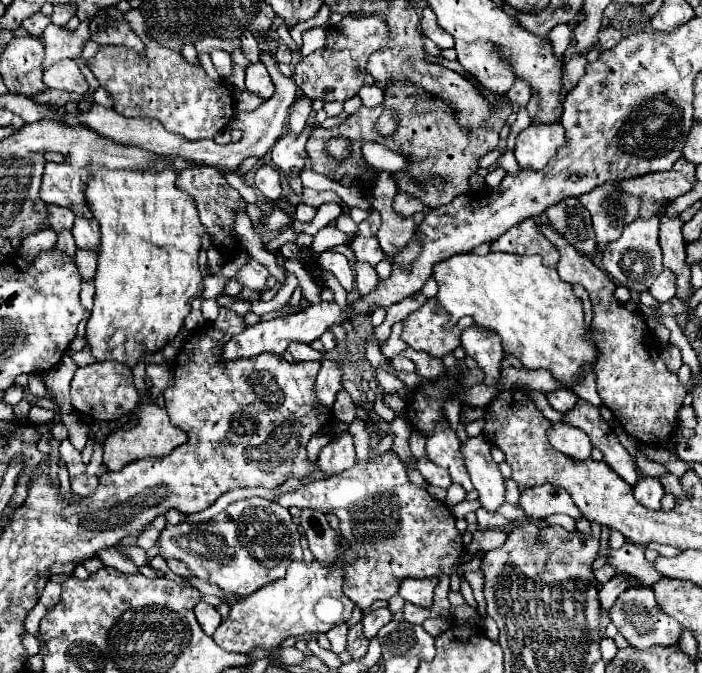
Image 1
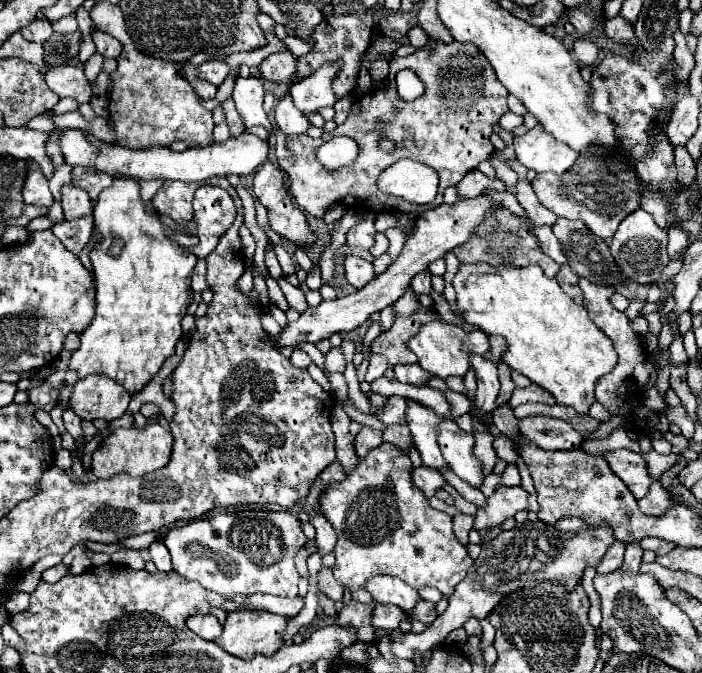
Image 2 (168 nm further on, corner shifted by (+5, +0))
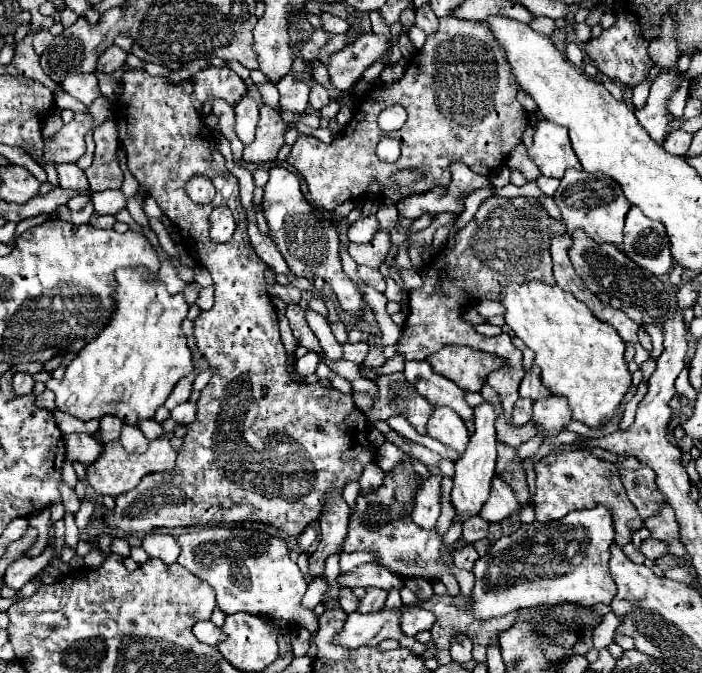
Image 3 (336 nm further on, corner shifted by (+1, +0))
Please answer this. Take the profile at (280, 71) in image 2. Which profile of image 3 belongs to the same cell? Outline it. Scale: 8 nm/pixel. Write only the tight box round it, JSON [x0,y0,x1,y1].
[309,79,329,111]

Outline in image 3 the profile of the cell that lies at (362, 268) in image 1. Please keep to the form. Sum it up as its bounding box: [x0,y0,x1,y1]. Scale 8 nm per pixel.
[357,267,385,291]

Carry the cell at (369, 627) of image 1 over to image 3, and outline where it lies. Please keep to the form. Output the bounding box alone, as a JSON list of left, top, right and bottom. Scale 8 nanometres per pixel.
[401,607,437,637]

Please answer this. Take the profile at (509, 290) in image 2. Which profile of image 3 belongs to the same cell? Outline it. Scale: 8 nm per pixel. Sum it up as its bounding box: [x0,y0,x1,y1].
[503,283,631,429]

